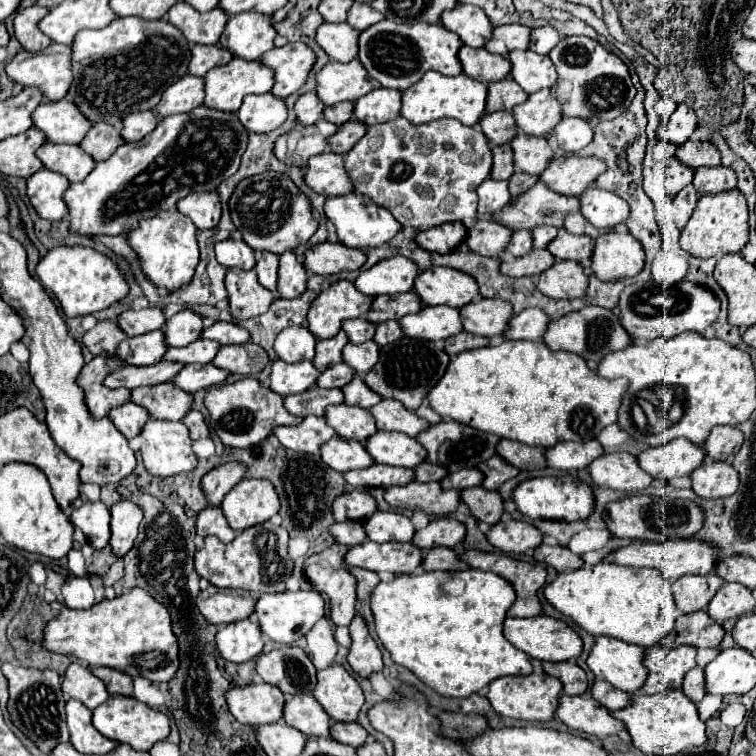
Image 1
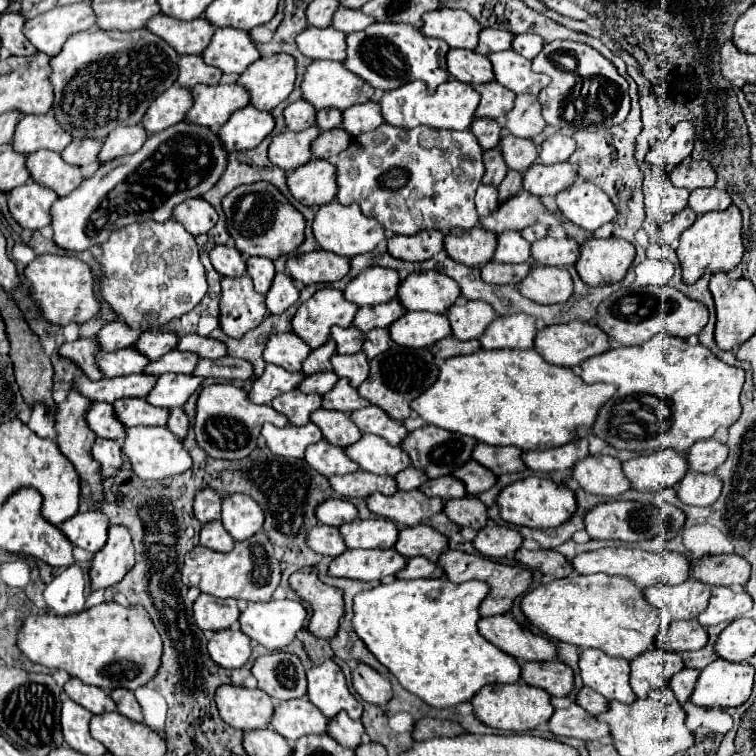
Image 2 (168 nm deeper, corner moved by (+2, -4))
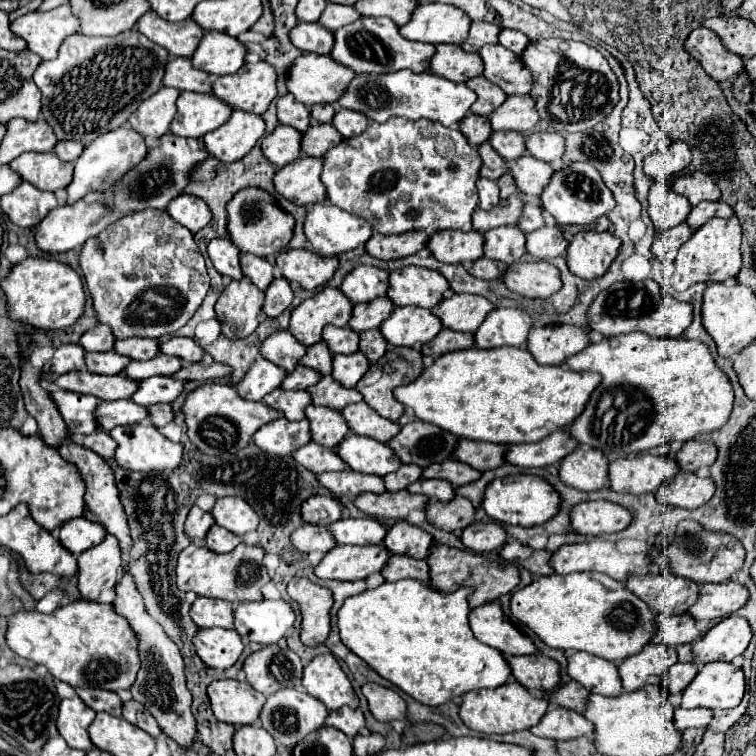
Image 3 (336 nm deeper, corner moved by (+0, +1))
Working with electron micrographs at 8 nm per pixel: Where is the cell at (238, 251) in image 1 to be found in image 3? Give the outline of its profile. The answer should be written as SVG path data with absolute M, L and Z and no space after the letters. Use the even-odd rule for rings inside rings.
M212 239L208 243L208 257L220 275L228 275L232 279L244 277L240 271L240 261L238 261L240 251L230 239Z

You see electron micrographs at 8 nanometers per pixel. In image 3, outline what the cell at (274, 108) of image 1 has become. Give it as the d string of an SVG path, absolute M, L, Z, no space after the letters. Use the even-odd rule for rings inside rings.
M232 111L224 125L204 135L204 147L210 157L222 163L234 163L242 159L260 137L264 137L264 121L260 115Z

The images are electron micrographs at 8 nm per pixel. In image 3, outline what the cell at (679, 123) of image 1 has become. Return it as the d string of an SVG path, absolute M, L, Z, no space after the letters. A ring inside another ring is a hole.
M676 141L666 153L652 153L644 159L644 173L652 179L670 179L684 171L692 161L692 153L686 143Z

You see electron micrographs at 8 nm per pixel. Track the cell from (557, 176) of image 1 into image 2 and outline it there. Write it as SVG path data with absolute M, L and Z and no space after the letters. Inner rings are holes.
M562 162L562 164L532 164L526 172L524 172L524 190L534 194L534 196L556 196L560 190L566 190L568 186L572 186L572 182L576 180L576 166L572 166L570 162Z

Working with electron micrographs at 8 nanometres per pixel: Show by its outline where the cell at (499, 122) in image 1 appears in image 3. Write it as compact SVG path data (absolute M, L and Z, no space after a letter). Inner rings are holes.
M468 113L462 121L460 121L460 131L466 135L466 139L470 141L472 147L482 145L484 141L488 141L490 133L492 133L492 125L488 121L488 117L480 117L474 113Z

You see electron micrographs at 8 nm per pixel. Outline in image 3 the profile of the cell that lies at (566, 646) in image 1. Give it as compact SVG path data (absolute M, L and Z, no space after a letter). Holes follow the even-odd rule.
M496 601L474 607L470 611L470 627L480 643L498 649L504 655L532 655L536 653L534 643L522 635L502 613Z

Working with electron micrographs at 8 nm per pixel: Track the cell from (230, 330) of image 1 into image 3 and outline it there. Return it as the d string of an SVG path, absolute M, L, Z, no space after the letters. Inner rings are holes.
M168 337L168 339L160 341L160 353L178 357L178 359L188 361L188 363L196 363L196 361L202 359L204 349L198 347L194 339L188 339L188 337Z

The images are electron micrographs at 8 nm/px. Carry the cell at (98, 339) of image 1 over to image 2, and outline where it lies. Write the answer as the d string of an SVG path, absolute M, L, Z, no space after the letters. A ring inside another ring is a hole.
M78 338L74 342L64 342L60 346L60 354L70 358L72 362L76 362L90 380L104 378L104 374L100 374L100 370L96 366L98 350L100 350L100 346L98 346L96 338Z

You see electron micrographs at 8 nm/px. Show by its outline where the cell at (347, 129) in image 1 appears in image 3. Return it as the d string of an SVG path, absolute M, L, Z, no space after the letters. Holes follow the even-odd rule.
M310 125L306 133L302 133L302 153L310 157L322 157L330 147L338 145L342 135L330 125Z

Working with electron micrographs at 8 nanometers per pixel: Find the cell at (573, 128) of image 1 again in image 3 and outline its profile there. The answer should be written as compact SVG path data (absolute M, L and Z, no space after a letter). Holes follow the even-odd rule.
M532 133L526 139L526 149L540 161L554 161L564 153L564 137L558 133Z

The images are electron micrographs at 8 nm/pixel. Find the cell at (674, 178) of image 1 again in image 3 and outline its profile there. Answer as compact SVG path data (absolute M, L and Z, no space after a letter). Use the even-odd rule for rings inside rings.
M652 183L648 195L648 215L658 233L684 223L688 213L690 203L686 201L686 197L676 195L668 185Z

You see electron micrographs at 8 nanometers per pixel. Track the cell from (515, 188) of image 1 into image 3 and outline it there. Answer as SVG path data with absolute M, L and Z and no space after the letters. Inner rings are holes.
M506 171L506 173L498 179L498 187L500 187L500 199L506 199L506 197L510 197L512 193L516 193L516 183L514 183L510 171Z

